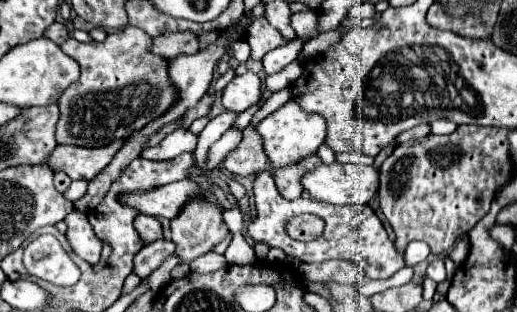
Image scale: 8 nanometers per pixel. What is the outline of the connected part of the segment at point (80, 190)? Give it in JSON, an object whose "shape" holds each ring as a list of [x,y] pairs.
{"shape":[[[74,180],[74,182],[70,184],[70,188],[68,188],[66,192],[62,192],[62,196],[68,198],[70,202],[74,202],[74,200],[78,200],[80,196],[84,196],[86,184],[88,184],[88,182],[84,182],[84,180]]]}

